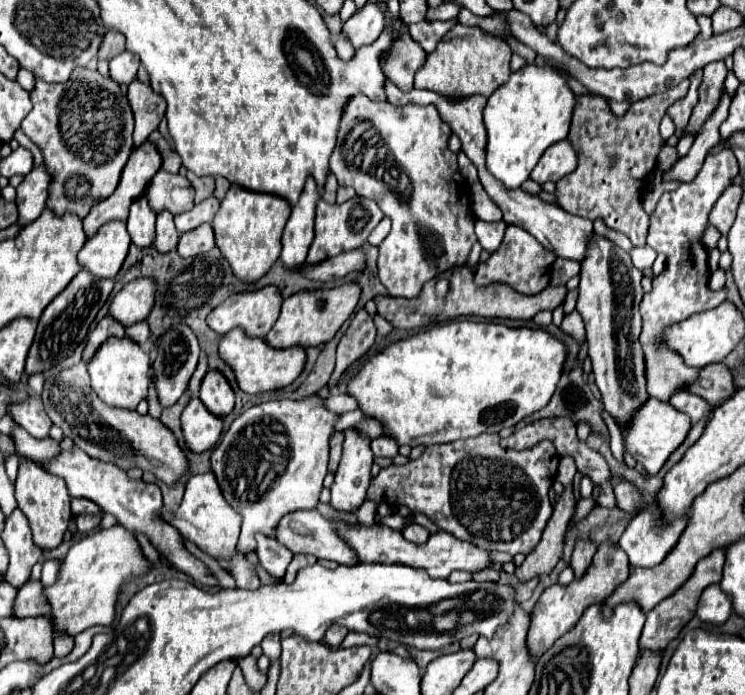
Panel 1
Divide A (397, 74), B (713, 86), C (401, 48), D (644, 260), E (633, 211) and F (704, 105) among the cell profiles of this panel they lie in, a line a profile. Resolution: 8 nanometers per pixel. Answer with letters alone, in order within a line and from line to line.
A C
B F
D
E

